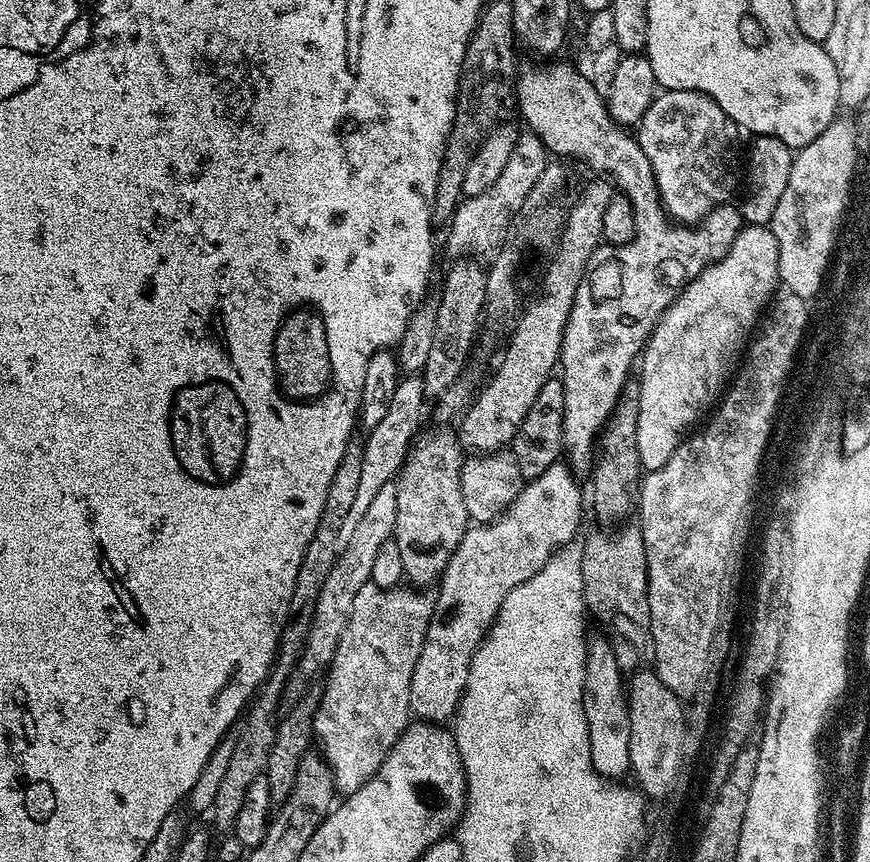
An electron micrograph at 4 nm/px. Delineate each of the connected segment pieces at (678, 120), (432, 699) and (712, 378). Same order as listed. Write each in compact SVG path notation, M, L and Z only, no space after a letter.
M664 90L657 95L646 114L640 120L634 135L642 146L650 166L654 170L656 189L660 192L660 203L673 221L684 226L695 226L708 216L719 204L729 203L736 192L736 175L742 172L740 136L742 129L728 115L716 100L701 92L690 90Z
M557 462L550 466L550 470L546 470L546 474L542 474L538 478L527 481L513 502L503 513L488 523L477 523L475 526L469 527L464 533L462 542L458 542L458 546L454 550L454 554L450 558L450 562L446 566L444 575L438 581L438 591L436 592L436 609L432 615L432 621L428 623L428 633L426 634L426 642L422 646L422 654L418 658L418 666L414 666L414 678L412 679L412 712L415 713L421 721L424 722L448 722L455 717L457 708L460 707L460 699L464 697L464 687L466 686L466 678L470 674L470 662L474 658L474 654L478 650L478 646L484 641L484 637L492 628L493 622L496 620L498 610L502 606L502 602L506 598L506 594L510 594L510 590L514 590L514 586L518 586L522 582L526 582L526 578L534 578L534 574L538 574L538 570L542 570L542 566L546 566L546 562L552 556L553 552L560 547L561 544L568 544L577 535L576 527L580 524L580 488L576 485L573 469L567 463Z
M749 224L740 229L727 254L706 270L702 270L702 274L689 280L674 303L664 311L656 328L648 337L648 343L644 346L642 359L638 364L638 458L645 473L656 472L662 466L666 466L666 462L670 462L674 450L678 450L678 446L685 439L690 419L694 418L694 414L703 414L700 411L702 402L708 401L714 394L725 391L745 351L750 333L757 327L762 313L769 307L773 299L772 291L778 288L779 284L778 242L771 227Z

